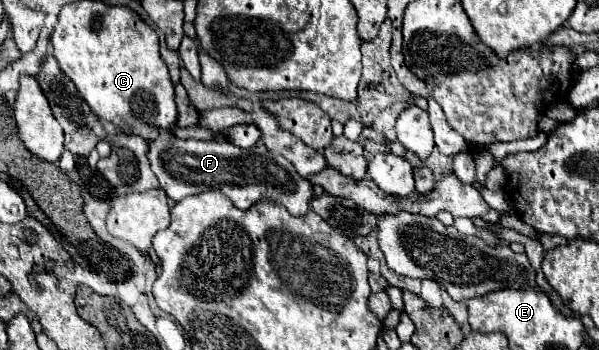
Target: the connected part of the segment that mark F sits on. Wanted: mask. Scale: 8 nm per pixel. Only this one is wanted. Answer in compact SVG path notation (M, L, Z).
M164 131L160 139L154 139L148 145L150 167L160 181L160 187L172 201L182 201L184 197L208 189L220 189L240 209L248 209L254 203L268 199L270 203L284 205L296 217L310 211L310 201L314 197L312 183L306 177L298 175L288 159L268 151L262 141L252 149L240 149L230 141L182 141L172 137L172 131Z

